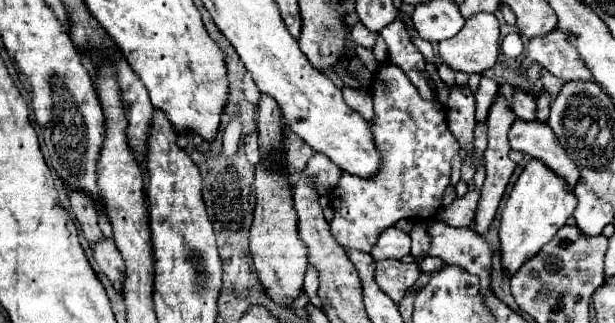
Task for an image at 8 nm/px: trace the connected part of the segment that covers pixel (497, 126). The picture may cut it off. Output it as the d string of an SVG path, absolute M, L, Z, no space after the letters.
M498 95L494 105L490 107L490 115L488 115L488 121L486 121L486 127L488 127L488 149L484 151L486 181L484 181L482 197L480 197L480 203L478 203L478 209L476 209L476 233L480 233L480 235L490 227L490 223L496 215L496 209L500 205L500 199L504 195L504 189L510 181L510 175L514 173L514 167L516 167L516 163L510 161L510 157L508 157L508 151L510 151L510 147L508 147L508 129L514 123L514 119L516 119L514 111L510 111L506 107L506 99L502 95Z

